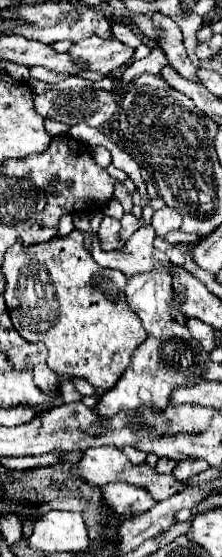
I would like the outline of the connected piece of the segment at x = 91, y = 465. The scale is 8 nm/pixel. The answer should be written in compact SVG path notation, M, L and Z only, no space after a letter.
M101 446L101 448L89 448L83 452L81 460L77 462L77 468L79 468L79 478L83 482L87 482L89 486L103 486L103 484L109 484L109 482L127 482L127 484L133 484L133 486L141 486L141 488L147 488L147 492L151 492L151 498L155 498L157 502L159 500L165 500L177 492L181 492L185 486L181 482L175 482L175 478L171 474L167 476L161 476L155 472L155 468L149 468L145 462L135 466L127 460L127 456L115 448L115 446Z

